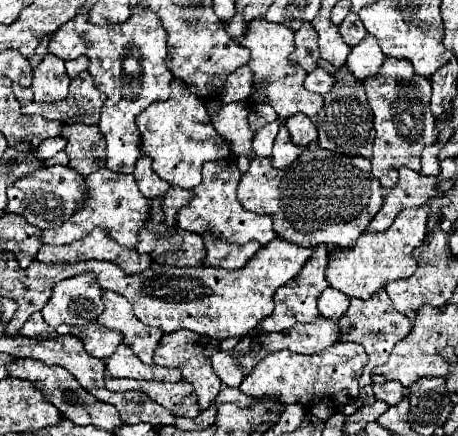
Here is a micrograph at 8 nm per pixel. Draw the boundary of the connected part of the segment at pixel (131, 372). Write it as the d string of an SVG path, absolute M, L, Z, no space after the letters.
M124 343L120 344L116 349L116 352L106 360L106 368L108 372L114 376L114 378L134 378L134 380L156 380L156 382L178 382L178 378L182 376L176 376L174 372L170 372L168 368L162 368L162 366L156 366L156 364L142 364L132 352L130 348Z

